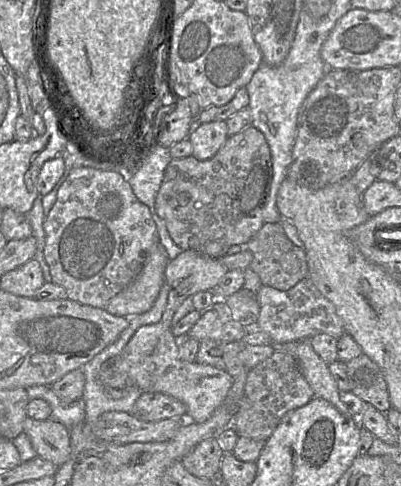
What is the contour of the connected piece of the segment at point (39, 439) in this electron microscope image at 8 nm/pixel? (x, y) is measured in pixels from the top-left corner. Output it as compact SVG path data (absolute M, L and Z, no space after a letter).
M26 417L23 432L29 437L37 456L50 461L58 468L71 454L69 429L63 424L48 420L34 420Z

